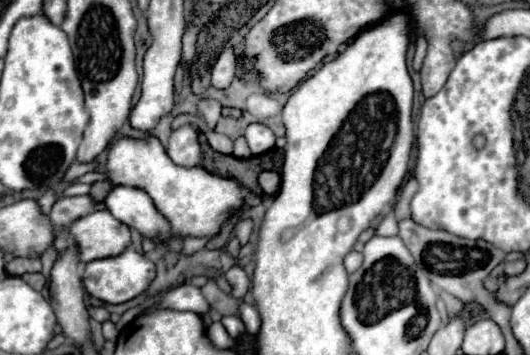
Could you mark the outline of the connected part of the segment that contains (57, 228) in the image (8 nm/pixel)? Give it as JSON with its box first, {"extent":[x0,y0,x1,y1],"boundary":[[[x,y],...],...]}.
{"extent":[49,196,95,252],"boundary":[[[73,196],[73,198],[59,198],[49,214],[53,234],[55,234],[55,248],[63,252],[69,246],[69,226],[79,220],[81,216],[87,216],[95,210],[95,202],[91,196]]]}

